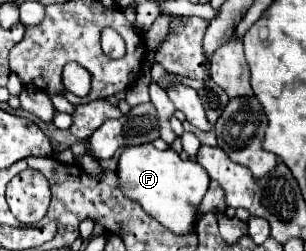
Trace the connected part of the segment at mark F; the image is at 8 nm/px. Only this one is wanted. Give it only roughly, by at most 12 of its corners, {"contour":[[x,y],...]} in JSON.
{"contour":[[153,143],[123,147],[117,177],[177,235],[193,231],[209,175]]}

